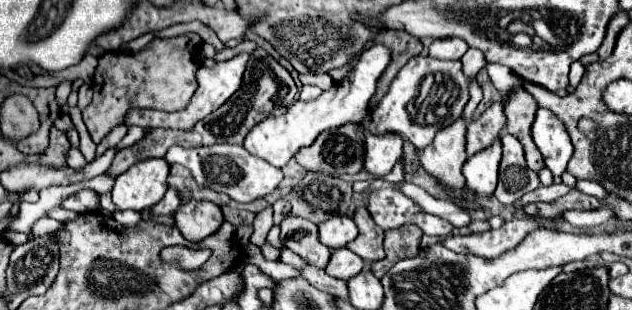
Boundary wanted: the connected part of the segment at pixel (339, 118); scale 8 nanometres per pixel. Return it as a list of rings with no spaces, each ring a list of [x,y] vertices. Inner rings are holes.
[[[372,45],[370,49],[362,51],[358,59],[354,61],[352,71],[344,77],[340,85],[332,85],[328,91],[324,91],[314,101],[296,101],[288,107],[286,115],[260,121],[244,139],[244,149],[248,153],[276,165],[284,167],[302,147],[308,147],[316,141],[316,137],[326,129],[338,129],[346,123],[360,123],[364,115],[368,113],[368,101],[376,91],[376,81],[390,63],[390,51],[384,45]]]

